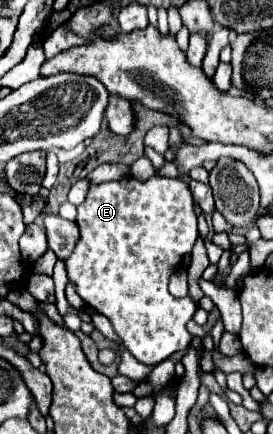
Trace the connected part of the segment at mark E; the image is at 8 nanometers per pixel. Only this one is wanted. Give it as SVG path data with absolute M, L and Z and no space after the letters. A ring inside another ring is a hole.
M154 176L146 181L124 177L120 181L92 185L88 197L78 205L76 223L80 227L80 239L74 253L66 259L68 281L74 283L76 293L98 313L106 315L116 333L122 337L130 353L144 365L158 365L172 353L184 351L190 343L186 323L192 319L196 305L190 297L174 299L168 293L168 279L180 261L192 251L198 239L194 201L184 183L178 179Z

